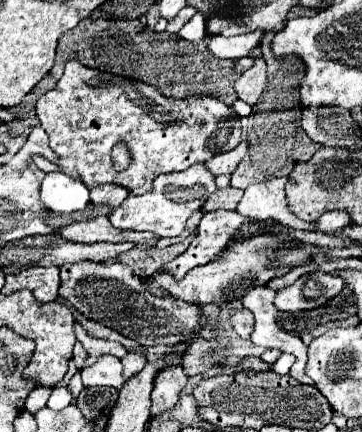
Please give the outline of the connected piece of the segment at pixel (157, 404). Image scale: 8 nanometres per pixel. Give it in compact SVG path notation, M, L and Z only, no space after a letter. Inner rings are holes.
M172 364L162 368L154 378L154 390L152 390L152 416L158 416L160 412L172 408L178 402L178 396L182 388L186 386L188 376L184 374L180 364Z

